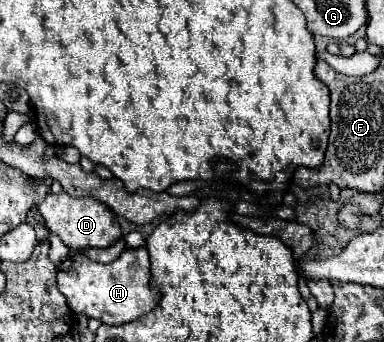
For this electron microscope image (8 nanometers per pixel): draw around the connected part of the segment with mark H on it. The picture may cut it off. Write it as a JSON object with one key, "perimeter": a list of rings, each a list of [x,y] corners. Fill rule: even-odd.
{"perimeter":[[[136,247],[136,249],[126,249],[114,263],[102,265],[96,261],[90,261],[86,255],[68,255],[60,265],[58,265],[58,291],[68,299],[68,305],[74,313],[84,313],[88,317],[94,317],[106,325],[122,325],[130,323],[132,319],[152,311],[160,299],[160,291],[152,289],[150,285],[152,273],[150,273],[150,257],[146,247]]]}

